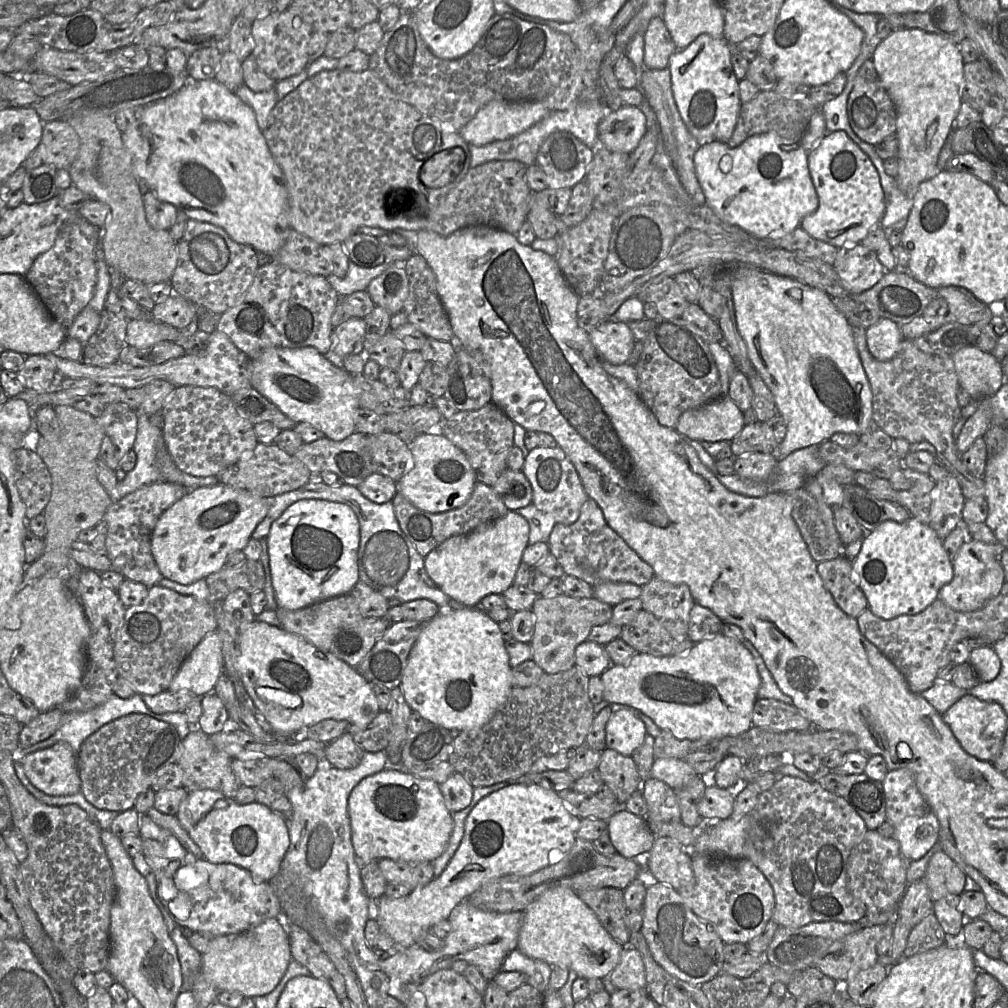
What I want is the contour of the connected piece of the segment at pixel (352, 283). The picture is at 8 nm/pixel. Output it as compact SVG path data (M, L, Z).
M349 262L348 271L344 277L336 277L330 274L327 278L330 285L339 296L349 296L356 291L367 290L370 282L381 275L388 267L396 262L384 262L376 267L365 268Z

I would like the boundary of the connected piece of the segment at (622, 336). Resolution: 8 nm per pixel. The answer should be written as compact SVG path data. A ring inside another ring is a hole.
M607 320L589 333L598 356L613 365L625 364L634 349L634 337L624 322Z

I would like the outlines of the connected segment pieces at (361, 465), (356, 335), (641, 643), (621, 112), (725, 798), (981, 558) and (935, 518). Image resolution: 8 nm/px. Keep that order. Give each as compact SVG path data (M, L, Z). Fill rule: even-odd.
M354 432L341 441L334 441L323 437L311 443L303 443L293 454L314 475L323 471L337 474L345 484L358 486L373 472L373 462L370 448L371 435Z
M351 317L334 328L332 344L326 357L336 366L343 367L343 359L348 355L360 354L364 349L365 321Z
M643 608L631 622L622 627L620 638L637 652L653 656L670 655L674 642L674 639L660 621L652 613Z
M636 106L608 110L597 129L605 148L628 154L636 149L646 131L646 117Z
M707 785L698 804L698 813L702 820L726 819L732 814L733 804L734 792L731 789Z
M979 541L962 545L954 560L954 576L952 581L939 591L939 599L956 611L970 612L983 607L996 597L1005 582L1001 555L1005 547L1001 543L989 545Z
M949 474L936 483L931 498L929 525L944 540L963 520L965 497L958 480Z

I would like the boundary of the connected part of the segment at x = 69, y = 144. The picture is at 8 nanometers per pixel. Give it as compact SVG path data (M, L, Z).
M67 120L44 123L42 140L38 146L44 164L56 170L69 168L80 148L80 138Z

